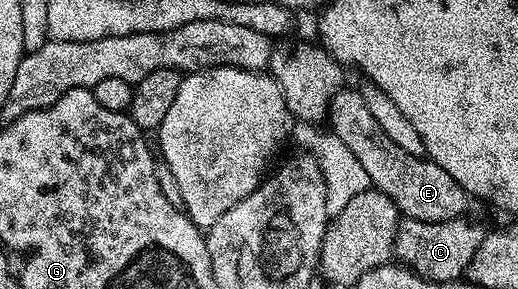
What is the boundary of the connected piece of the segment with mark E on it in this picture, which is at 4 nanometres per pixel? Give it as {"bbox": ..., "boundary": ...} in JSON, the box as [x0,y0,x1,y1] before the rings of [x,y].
{"bbox":[328,90,472,224],"boundary":[[[340,90],[332,98],[328,128],[336,138],[340,138],[340,142],[344,142],[344,146],[348,146],[348,150],[352,150],[352,154],[356,154],[360,166],[364,166],[364,171],[368,173],[371,185],[392,198],[399,213],[407,220],[439,224],[463,219],[472,204],[472,198],[460,187],[456,178],[452,178],[448,170],[433,160],[400,150],[400,146],[396,146],[396,142],[392,142],[392,138],[380,130],[376,118],[372,118],[361,91],[346,91]]]}

